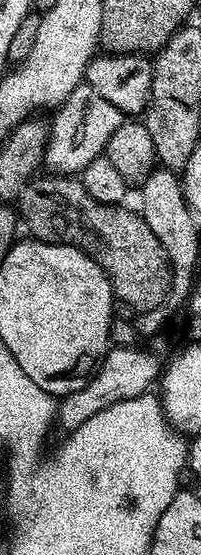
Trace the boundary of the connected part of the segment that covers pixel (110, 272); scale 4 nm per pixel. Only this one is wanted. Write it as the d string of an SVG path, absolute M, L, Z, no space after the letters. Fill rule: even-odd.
M47 172L47 175L44 178L39 178L40 176L32 177L31 183L26 186L21 192L21 196L17 199L17 214L21 219L22 225L23 222L32 230L34 237L41 242L61 242L65 246L75 246L78 250L84 250L90 258L95 258L97 264L101 264L101 268L107 274L107 279L111 281L111 289L118 301L123 302L127 306L132 306L132 311L140 312L145 310L151 310L157 308L158 305L161 305L168 294L168 290L171 286L171 266L170 262L167 259L166 252L161 246L160 240L154 236L153 232L150 231L148 224L146 224L143 219L143 215L139 212L136 212L134 209L126 210L128 207L126 205L120 204L118 206L106 206L101 204L97 200L93 200L93 196L89 196L89 192L85 192L82 181L78 177L68 176L62 172Z

